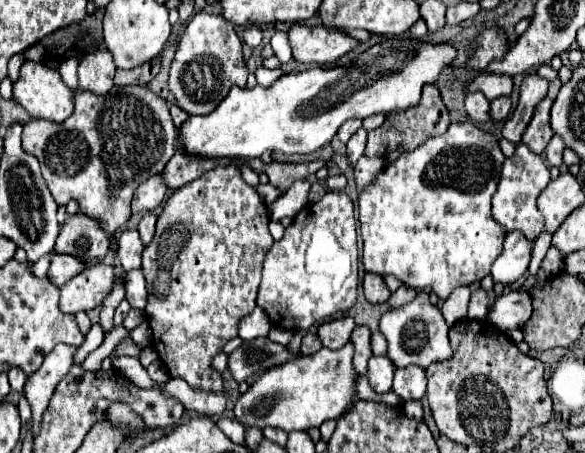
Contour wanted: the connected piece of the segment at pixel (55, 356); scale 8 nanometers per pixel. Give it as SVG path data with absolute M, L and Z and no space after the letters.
M58 344L52 350L52 354L48 354L48 358L44 358L44 364L40 366L40 370L36 370L36 374L30 374L26 378L24 396L26 396L26 400L30 402L30 408L32 408L34 436L40 430L40 418L42 418L44 410L48 408L48 400L54 394L56 384L72 368L74 352L76 352L76 348L66 346L66 344Z

